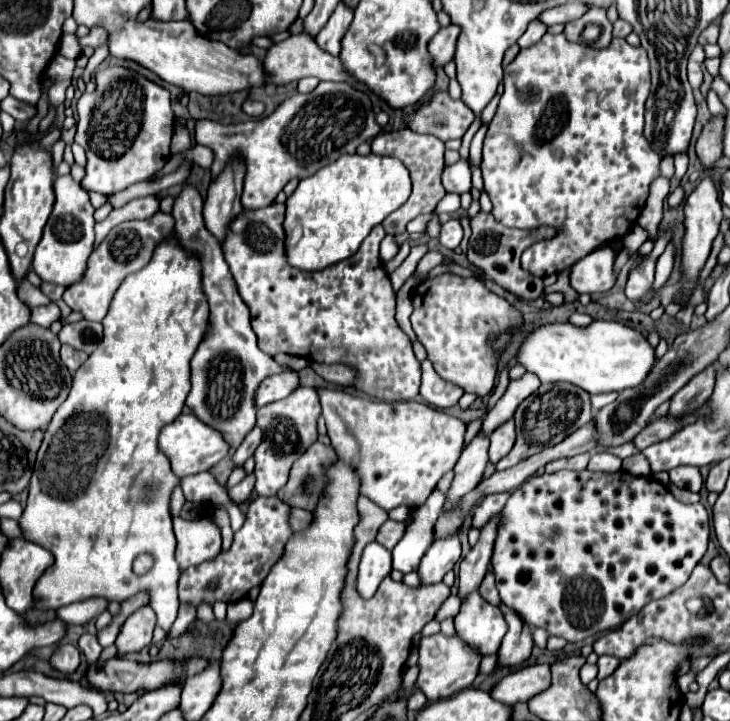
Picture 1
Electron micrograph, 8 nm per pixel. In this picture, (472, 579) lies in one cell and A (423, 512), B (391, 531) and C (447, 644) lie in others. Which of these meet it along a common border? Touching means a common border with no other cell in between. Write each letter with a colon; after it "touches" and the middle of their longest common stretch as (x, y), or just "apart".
A: apart
B: apart
C: apart

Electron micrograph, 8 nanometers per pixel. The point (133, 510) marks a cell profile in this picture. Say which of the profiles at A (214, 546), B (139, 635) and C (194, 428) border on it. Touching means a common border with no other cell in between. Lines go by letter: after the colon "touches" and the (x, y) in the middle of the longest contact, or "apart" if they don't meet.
A: touches (175, 546)
B: touches (155, 614)
C: touches (163, 451)

